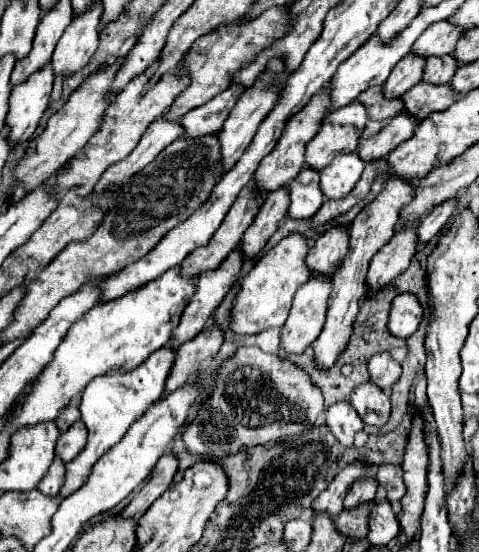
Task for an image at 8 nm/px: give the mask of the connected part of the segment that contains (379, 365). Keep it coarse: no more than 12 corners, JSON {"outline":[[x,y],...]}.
{"outline":[[389,353],[369,359],[369,373],[377,387],[389,387],[401,377]]}

